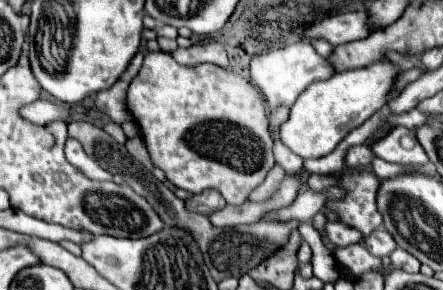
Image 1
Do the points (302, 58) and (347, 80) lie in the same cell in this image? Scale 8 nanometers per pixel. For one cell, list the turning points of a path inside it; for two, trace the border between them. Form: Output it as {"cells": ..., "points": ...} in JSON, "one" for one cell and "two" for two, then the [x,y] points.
{"cells":"two","points":[[289,108],[294,103],[296,103],[296,99],[299,98],[299,96],[312,83],[315,83],[316,81],[329,79],[335,72]]}

